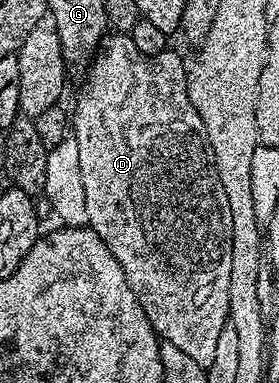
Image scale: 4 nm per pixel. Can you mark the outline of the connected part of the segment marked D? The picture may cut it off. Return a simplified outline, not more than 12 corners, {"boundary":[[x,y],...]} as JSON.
{"boundary":[[111,33],[74,102],[88,225],[212,364],[234,209],[174,48]]}

